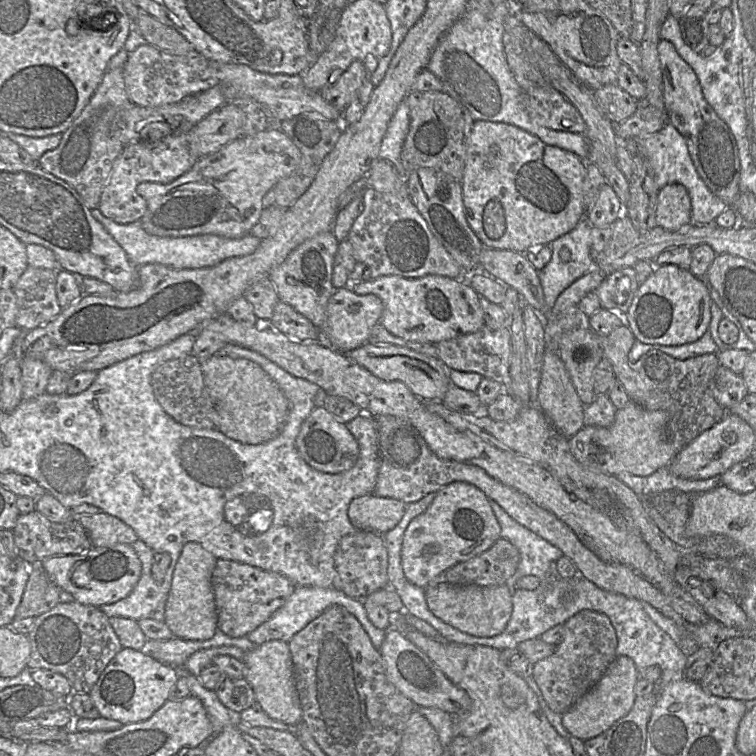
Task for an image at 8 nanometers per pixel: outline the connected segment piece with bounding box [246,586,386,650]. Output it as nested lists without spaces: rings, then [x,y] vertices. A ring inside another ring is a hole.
[[[312,586],[296,587],[294,593],[286,603],[280,607],[267,621],[250,632],[246,637],[255,645],[261,645],[270,640],[281,640],[289,642],[291,638],[312,620],[320,616],[325,609],[332,605],[340,605],[353,614],[362,624],[369,635],[372,644],[380,650],[385,639],[386,630],[377,628],[369,619],[363,604],[363,599],[356,599],[346,595],[343,591],[335,588],[320,588]]]

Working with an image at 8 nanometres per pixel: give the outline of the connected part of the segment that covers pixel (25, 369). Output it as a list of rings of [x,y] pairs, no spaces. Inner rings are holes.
[[[26,357],[21,361],[22,398],[29,400],[46,392],[53,369],[45,362]]]

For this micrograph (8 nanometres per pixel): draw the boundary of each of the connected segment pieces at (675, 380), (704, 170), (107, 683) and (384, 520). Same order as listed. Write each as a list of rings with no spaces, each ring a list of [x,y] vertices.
[[[626,324],[614,329],[607,336],[596,334],[595,340],[602,349],[604,359],[611,363],[614,374],[624,386],[630,401],[646,410],[661,410],[667,413],[668,439],[676,453],[728,413],[715,400],[711,390],[711,381],[720,366],[716,353],[678,360],[659,350],[650,350],[636,363],[630,363],[628,354],[636,339]]]
[[[660,39],[658,55],[668,121],[685,138],[696,171],[707,187],[729,208],[734,208],[740,195],[740,160],[735,138],[728,125],[705,100],[695,72],[678,54],[674,45]]]
[[[122,647],[103,670],[89,695],[101,717],[117,720],[123,725],[141,722],[169,700],[178,677],[177,668],[157,661],[141,650]]]
[[[371,493],[351,501],[348,517],[359,530],[385,534],[398,524],[406,506],[407,504],[400,500]]]

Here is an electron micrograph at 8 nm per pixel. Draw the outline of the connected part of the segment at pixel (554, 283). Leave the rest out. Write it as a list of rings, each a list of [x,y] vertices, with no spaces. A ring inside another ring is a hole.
[[[584,218],[575,229],[550,244],[551,259],[538,271],[548,311],[552,310],[557,298],[567,287],[594,268],[595,263],[591,257],[592,227]],[[563,248],[571,252],[568,262],[563,262],[560,258]]]

